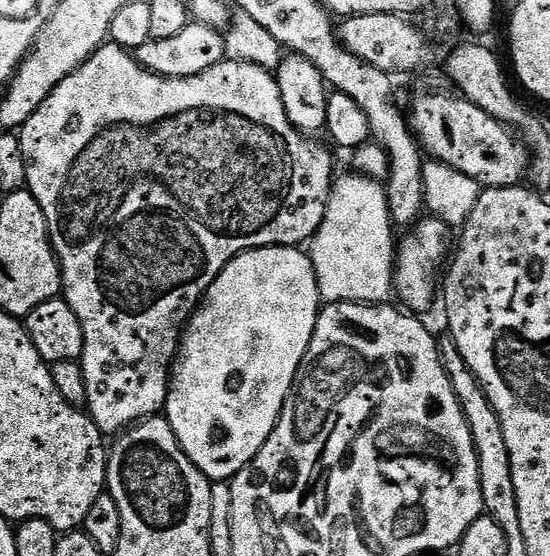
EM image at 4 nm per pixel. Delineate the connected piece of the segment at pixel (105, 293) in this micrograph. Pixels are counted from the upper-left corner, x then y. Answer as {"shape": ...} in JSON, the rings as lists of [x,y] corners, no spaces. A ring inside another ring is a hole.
{"shape":[[[107,44],[101,46],[87,62],[80,64],[80,68],[64,76],[56,88],[52,88],[44,104],[36,107],[30,119],[20,127],[20,139],[26,165],[25,189],[30,191],[44,212],[50,233],[50,246],[62,270],[62,294],[83,328],[84,346],[80,361],[84,372],[84,388],[88,388],[85,409],[103,436],[121,435],[142,419],[155,417],[165,407],[166,393],[170,390],[170,371],[183,329],[206,295],[208,287],[237,254],[265,246],[297,247],[307,241],[303,234],[290,234],[290,226],[286,226],[286,234],[282,234],[282,230],[278,230],[278,234],[230,234],[230,210],[310,210],[316,213],[318,210],[326,210],[326,202],[330,198],[330,194],[322,194],[322,186],[294,186],[294,182],[302,182],[302,178],[318,178],[318,170],[326,170],[326,166],[318,166],[318,162],[326,162],[326,158],[314,150],[314,140],[295,130],[288,120],[284,112],[284,100],[280,100],[277,77],[264,67],[252,63],[224,60],[196,76],[165,78],[146,69],[123,46]],[[240,94],[248,94],[252,100],[244,100]],[[246,112],[258,112],[258,120],[272,124],[264,126],[266,132],[250,122],[244,124]],[[268,126],[272,126],[278,136],[270,138]]]}

